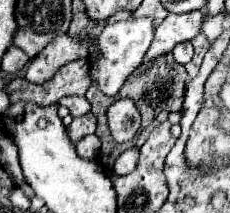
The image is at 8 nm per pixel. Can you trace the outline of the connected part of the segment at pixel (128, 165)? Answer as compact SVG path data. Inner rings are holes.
M130 147L124 153L120 153L120 157L114 163L114 171L112 173L116 173L116 175L130 173L136 167L136 163L138 163L138 149L136 147Z

